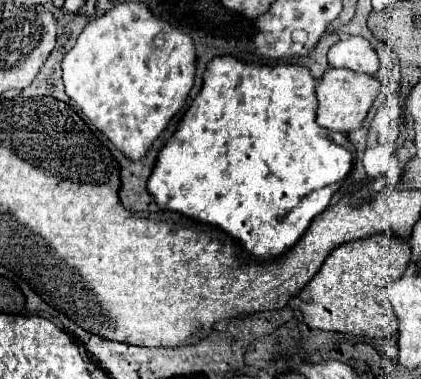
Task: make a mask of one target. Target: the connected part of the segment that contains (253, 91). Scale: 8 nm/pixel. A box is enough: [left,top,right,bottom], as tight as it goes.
[147,55,353,259]

